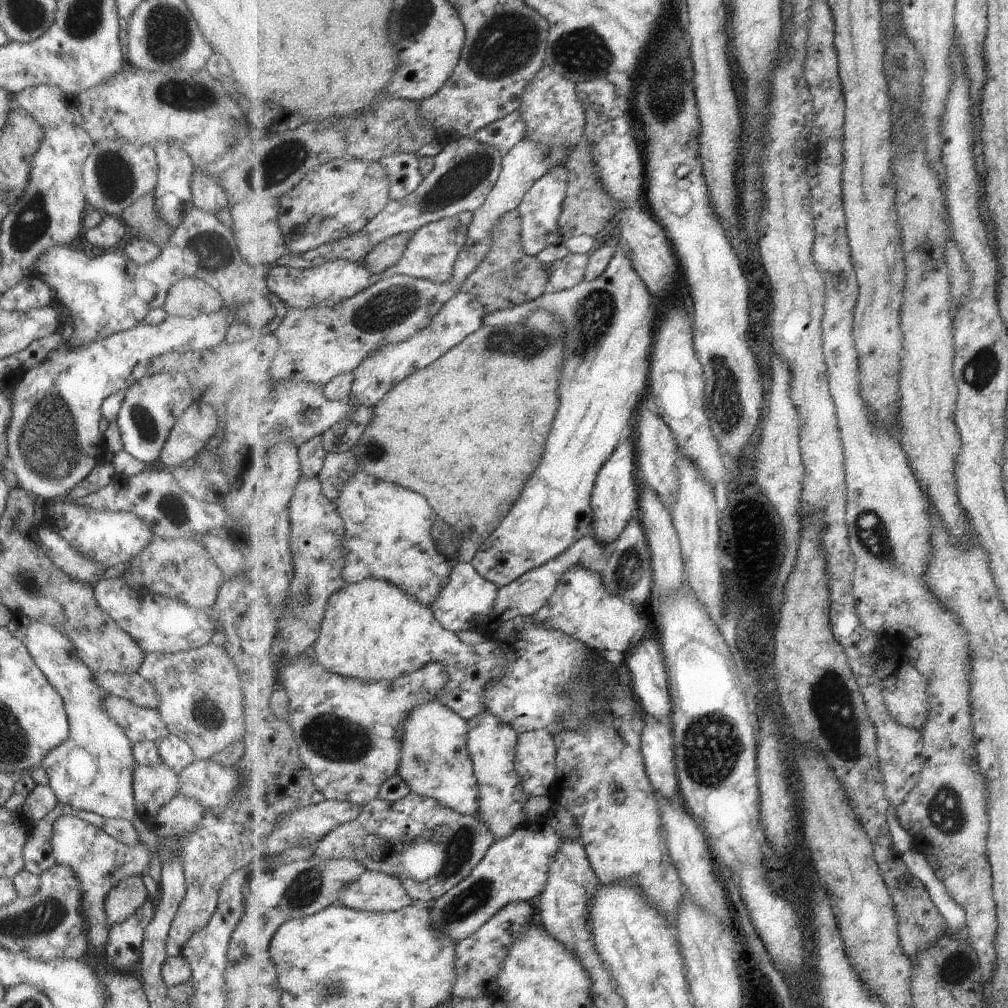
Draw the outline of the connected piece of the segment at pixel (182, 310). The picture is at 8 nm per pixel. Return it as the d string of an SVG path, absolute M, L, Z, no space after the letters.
M185 277L168 288L161 307L167 315L194 317L220 309L222 300L220 294L200 278Z

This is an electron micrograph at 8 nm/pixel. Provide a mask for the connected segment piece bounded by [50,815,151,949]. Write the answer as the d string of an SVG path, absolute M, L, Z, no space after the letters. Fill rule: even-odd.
M61 815L53 821L50 845L56 862L70 866L78 878L81 891L80 907L82 915L88 922L86 930L88 948L104 949L108 941L109 926L105 922L104 913L106 892L121 879L130 876L139 877L146 873L151 860L151 851L142 842L131 846L123 844L104 830L71 815Z

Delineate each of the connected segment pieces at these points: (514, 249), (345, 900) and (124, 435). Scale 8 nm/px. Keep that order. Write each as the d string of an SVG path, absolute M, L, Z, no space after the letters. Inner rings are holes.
M513 209L499 221L498 227L494 230L493 242L487 264L475 270L471 280L467 280L467 284L463 284L461 290L463 293L471 293L482 302L486 308L485 316L534 301L546 292L550 279L543 264L539 263L535 256L524 251L522 216L519 209Z
M369 869L354 883L342 888L340 900L343 907L373 912L398 911L413 902L399 877Z
M169 370L139 377L128 386L115 420L122 449L147 466L157 466L158 454L169 431L193 400L190 381L183 373Z

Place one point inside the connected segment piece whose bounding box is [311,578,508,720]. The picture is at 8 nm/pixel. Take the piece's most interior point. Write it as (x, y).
(373, 630)

